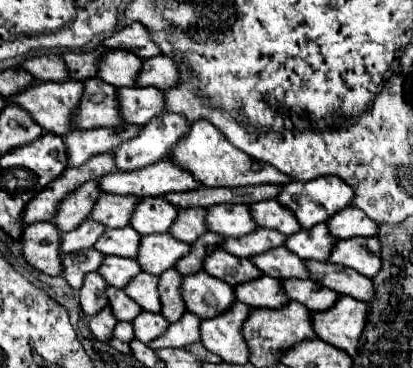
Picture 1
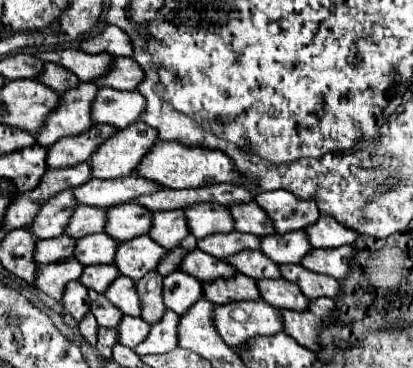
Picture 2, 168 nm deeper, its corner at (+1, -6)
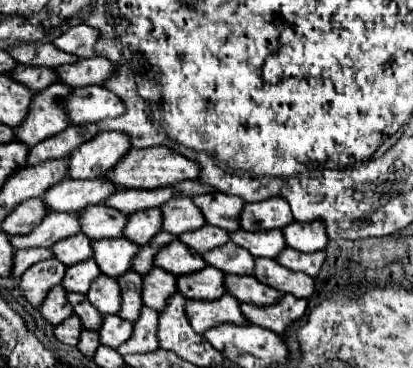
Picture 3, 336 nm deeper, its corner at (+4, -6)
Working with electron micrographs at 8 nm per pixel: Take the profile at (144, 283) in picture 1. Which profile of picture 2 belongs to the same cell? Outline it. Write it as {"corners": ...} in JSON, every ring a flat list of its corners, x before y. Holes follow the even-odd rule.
{"corners":[[120,276,116,278,116,282,112,282,112,286,104,292,104,296,124,314,128,316,140,316,140,300,134,288,134,280]]}

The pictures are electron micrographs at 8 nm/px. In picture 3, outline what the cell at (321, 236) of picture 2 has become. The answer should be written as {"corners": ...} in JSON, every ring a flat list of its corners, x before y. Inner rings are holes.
{"corners":[[321,220,315,222,293,222,283,228,287,246,299,252,317,252,323,250,329,242,325,232,325,224]]}

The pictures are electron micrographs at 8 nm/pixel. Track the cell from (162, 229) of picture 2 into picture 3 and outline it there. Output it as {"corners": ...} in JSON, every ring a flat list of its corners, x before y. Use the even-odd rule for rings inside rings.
{"corners":[[159,208,141,210,129,216,129,228,125,228,125,238,137,242,139,246,147,246,153,236,163,230,163,214]]}

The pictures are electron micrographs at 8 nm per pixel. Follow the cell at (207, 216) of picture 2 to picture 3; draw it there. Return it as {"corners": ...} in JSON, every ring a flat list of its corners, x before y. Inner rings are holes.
{"corners":[[173,198,161,206,165,214,165,230,171,234,185,234,205,226,205,216,191,198]]}

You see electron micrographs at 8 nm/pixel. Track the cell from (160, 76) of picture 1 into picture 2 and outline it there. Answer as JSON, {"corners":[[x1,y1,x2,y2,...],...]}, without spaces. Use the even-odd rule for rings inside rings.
{"corners":[[114,58,112,70,108,70,108,76,100,78,100,82,96,84,118,88,118,90,136,90,142,78,144,78,144,72,136,62,132,62,132,58]]}

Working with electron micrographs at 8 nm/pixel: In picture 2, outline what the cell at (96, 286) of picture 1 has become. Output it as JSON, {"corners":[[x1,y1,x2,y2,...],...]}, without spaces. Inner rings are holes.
{"corners":[[78,280,68,282,68,286,64,288,62,306,64,306,66,312,72,314,72,318,76,322,80,322,86,316,86,312,90,310,90,306,88,306,88,290]]}

